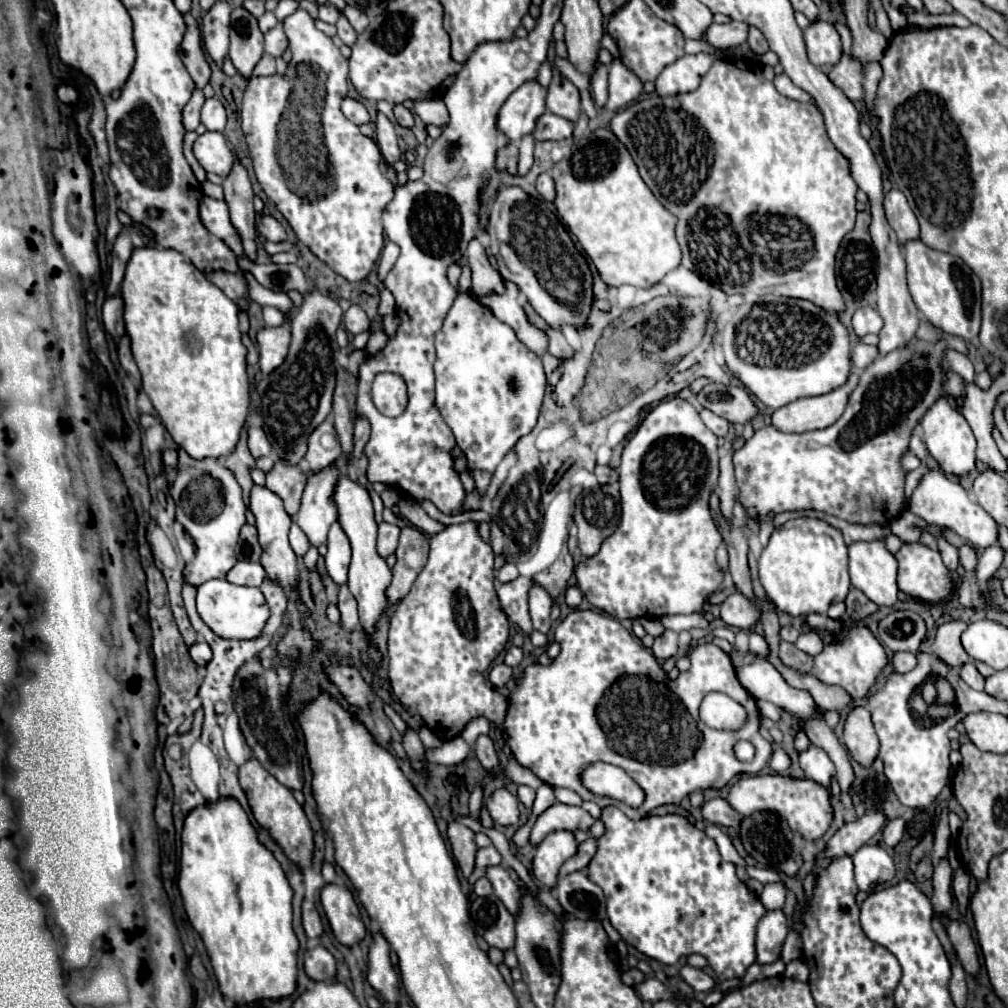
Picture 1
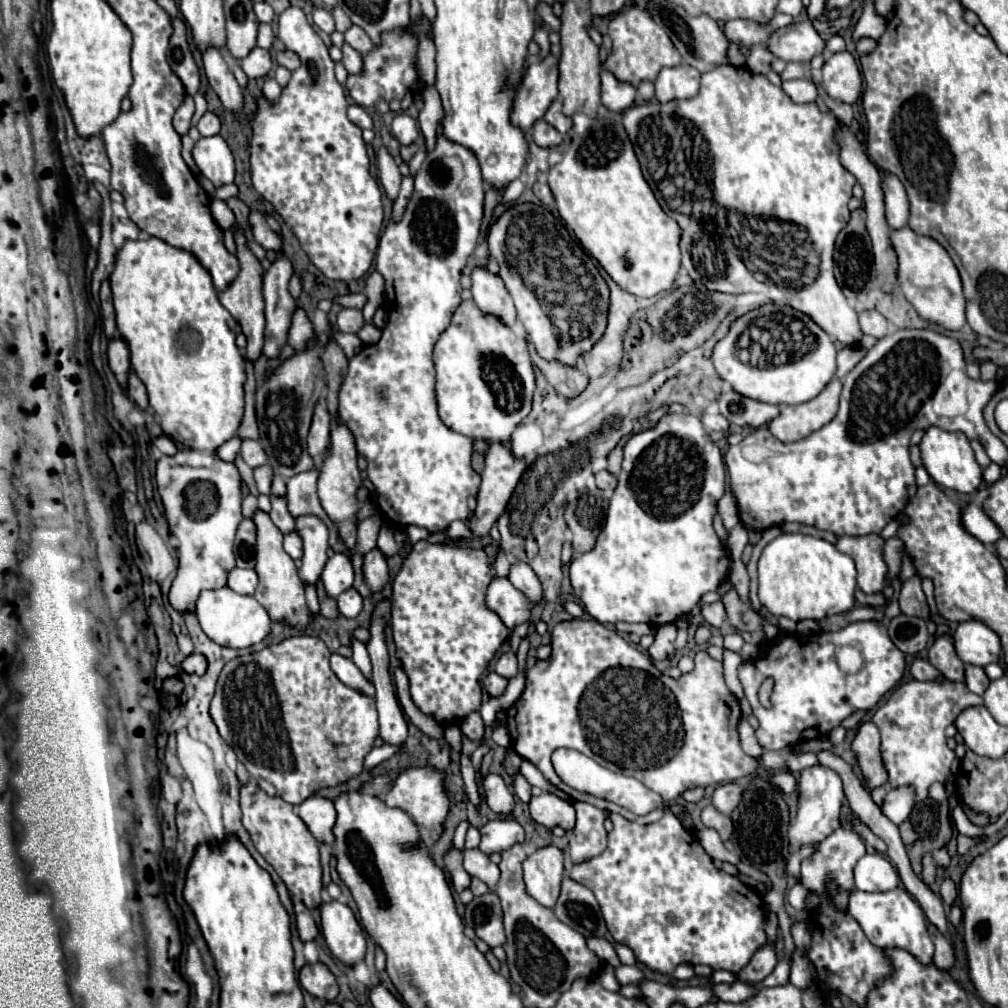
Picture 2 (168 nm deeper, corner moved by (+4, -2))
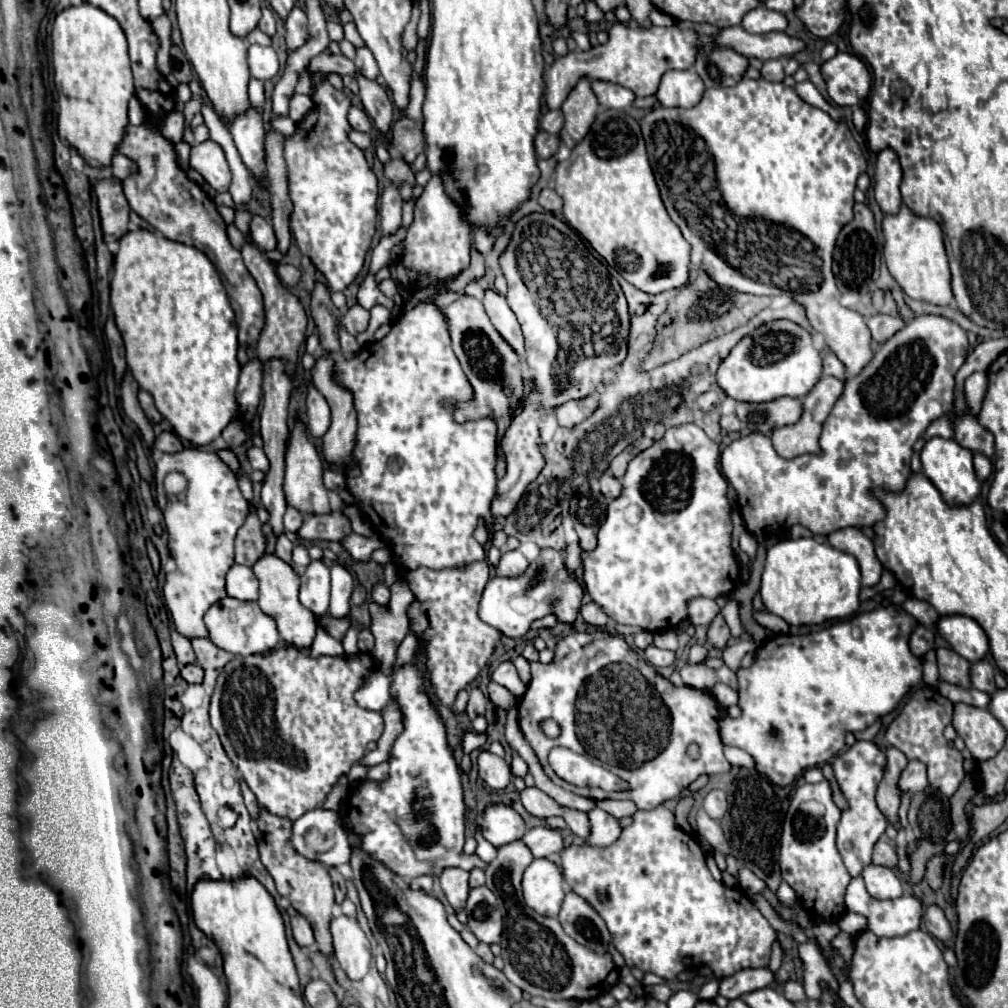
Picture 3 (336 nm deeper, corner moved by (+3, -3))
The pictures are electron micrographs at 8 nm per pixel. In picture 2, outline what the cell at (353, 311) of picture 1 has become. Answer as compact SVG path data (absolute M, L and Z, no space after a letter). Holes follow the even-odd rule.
M343 307L337 315L337 329L341 333L357 333L361 327L363 327L363 315L359 309L349 309L349 307Z

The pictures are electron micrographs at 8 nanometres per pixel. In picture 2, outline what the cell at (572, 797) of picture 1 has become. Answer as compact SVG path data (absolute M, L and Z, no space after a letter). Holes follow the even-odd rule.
M523 761L521 763L521 775L531 783L531 785L535 785L535 787L539 787L541 791L545 791L545 793L555 793L557 797L561 797L561 799L565 799L565 801L569 801L569 797L563 793L563 791L559 791L559 789L555 789L549 781L545 781L545 777L541 775L541 771L535 767L535 765L531 765L529 761Z

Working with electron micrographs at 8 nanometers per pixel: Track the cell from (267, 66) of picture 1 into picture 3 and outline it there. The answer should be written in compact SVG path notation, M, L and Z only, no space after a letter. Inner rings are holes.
M250 46L248 48L248 66L250 74L258 80L270 80L278 74L278 56L272 46Z

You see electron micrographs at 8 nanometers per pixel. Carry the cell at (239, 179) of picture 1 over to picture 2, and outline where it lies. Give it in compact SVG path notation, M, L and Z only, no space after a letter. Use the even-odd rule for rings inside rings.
M233 223L231 227L233 231L233 237L235 237L235 245L237 245L237 259L239 259L239 275L237 279L223 291L219 291L219 301L221 305L241 323L241 329L247 337L247 351L245 355L255 361L261 351L263 351L263 329L265 329L265 317L263 317L263 275L265 275L265 269L261 265L261 261L251 253L249 245L247 245L247 239L243 237L241 229L237 223Z

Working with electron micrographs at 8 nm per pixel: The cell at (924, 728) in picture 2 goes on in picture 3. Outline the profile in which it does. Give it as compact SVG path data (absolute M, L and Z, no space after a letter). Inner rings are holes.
M924 686L912 694L912 698L900 710L898 718L886 730L886 740L890 746L902 750L908 760L918 758L920 762L926 762L928 784L946 796L952 796L966 776L962 768L962 754L954 746L948 746L942 734L942 730L952 722L952 708L954 704L948 698L942 698L942 694L938 694L934 688Z

